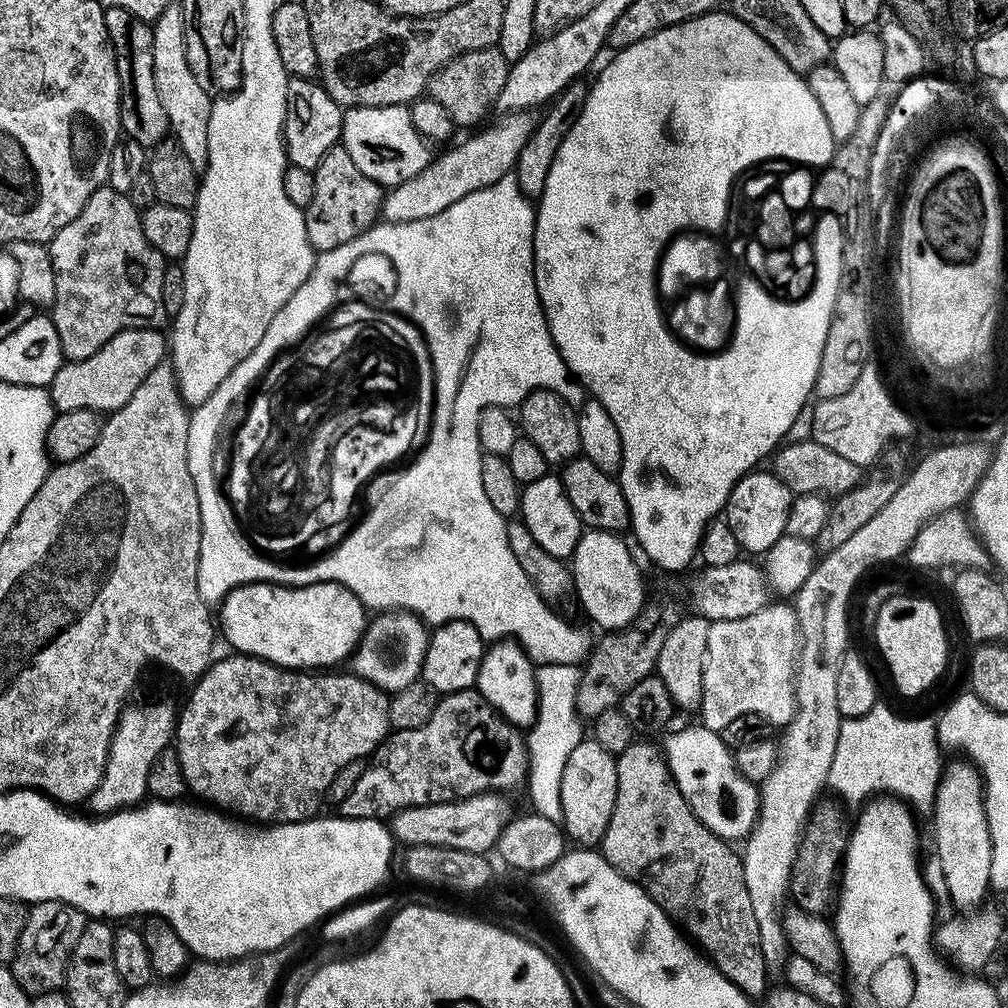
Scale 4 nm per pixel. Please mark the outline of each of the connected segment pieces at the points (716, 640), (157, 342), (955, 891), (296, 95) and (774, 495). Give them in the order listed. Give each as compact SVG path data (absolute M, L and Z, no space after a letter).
M769 603L768 607L758 610L758 614L750 614L750 618L709 623L698 720L711 732L719 733L728 723L734 722L734 718L742 718L742 714L758 714L769 725L783 726L796 713L796 657L800 651L800 627L795 607L788 605L787 608L784 604L787 603Z
M127 328L114 334L114 338L110 338L102 350L90 354L90 358L61 363L50 385L53 409L56 412L90 410L111 414L126 406L126 402L134 398L134 390L142 386L146 374L150 374L154 366L165 363L170 344L162 333L160 328Z
M959 759L943 769L936 791L936 856L944 871L949 898L960 908L976 910L981 907L980 899L990 892L992 839L984 809L984 781L975 764Z
M289 79L286 86L286 118L284 119L284 154L288 164L316 169L326 158L326 150L341 143L345 109L326 94L323 84L315 79Z
M753 470L740 477L740 481L730 490L722 513L722 518L745 553L765 554L770 551L786 533L786 518L790 518L794 493L778 479L775 472L760 471Z

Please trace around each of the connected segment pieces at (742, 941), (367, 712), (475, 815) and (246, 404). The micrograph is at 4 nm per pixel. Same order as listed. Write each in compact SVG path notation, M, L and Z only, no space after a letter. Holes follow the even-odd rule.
M640 742L632 743L628 749L616 756L616 773L618 774L616 805L614 806L614 814L610 814L610 822L606 826L606 834L599 842L599 851L607 858L612 868L618 869L623 876L635 880L636 883L648 893L648 897L672 919L672 923L680 929L685 937L691 938L694 941L695 947L699 949L707 959L711 960L712 965L715 966L731 984L738 986L738 990L742 990L750 997L763 997L770 988L770 983L768 984L770 965L764 961L764 951L760 945L760 935L758 934L758 918L754 918L754 906L750 906L750 890L746 890L746 882L744 881L744 861L741 853L737 851L737 849L735 852L735 850L732 849L735 847L733 847L729 841L719 840L719 838L695 816L692 812L692 807L688 805L686 798L680 793L676 783L672 781L672 775L668 773L668 764L664 760L663 751L661 751L657 745L655 748L652 744L640 744Z
M231 655L209 664L203 676L191 685L192 693L176 717L174 751L178 762L182 762L188 791L233 817L264 826L313 819L321 811L320 803L325 803L334 774L346 762L371 757L388 739L389 697L361 676L340 672L344 670L317 674L281 668L257 656Z
M493 790L478 792L475 796L467 796L465 800L401 808L390 817L390 831L404 846L429 844L430 847L456 848L458 851L488 854L493 851L500 832L514 816L512 804L504 796L507 795L503 791Z
M509 174L509 175L506 175L506 176L503 176L503 177L502 177L502 178L498 178L498 182L494 182L494 183L493 183L493 184L492 184L492 185L490 185L490 186L489 186L489 188L483 188L483 189L482 189L482 190L474 190L474 191L473 191L473 192L471 192L471 193L470 193L470 194L466 194L466 198L458 198L458 202L454 202L454 206L446 206L446 210L442 210L442 214L434 214L434 218L422 218L422 219L421 219L421 220L419 220L419 221L418 221L418 222L402 222L402 223L401 223L401 224L389 224L389 223L387 223L387 222L377 222L377 223L375 223L375 224L373 224L373 225L372 225L372 227L371 227L371 228L367 228L367 229L366 229L366 230L365 230L365 231L364 231L364 233L362 233L362 234L361 234L361 236L359 236L359 237L358 237L358 238L354 238L354 239L353 239L353 240L351 240L351 241L350 241L350 242L346 242L346 243L345 243L345 244L343 244L343 245L342 245L342 246L338 246L338 247L337 247L337 248L335 248L335 249L334 249L334 250L326 250L326 251L325 251L325 252L322 252L322 253L319 253L319 255L317 255L317 257L316 257L316 264L315 264L315 266L313 266L313 267L312 267L312 269L311 269L311 270L310 270L310 274L309 274L309 275L308 275L308 277L307 277L307 278L306 278L306 282L302 282L302 286L298 286L298 290L294 290L294 294L293 294L293 295L292 295L292 297L291 297L291 298L290 298L290 302L286 302L286 306L282 306L282 310L278 310L278 314L274 314L274 318L273 318L273 319L272 319L272 321L271 321L271 322L270 322L270 326L266 326L266 334L262 334L262 342L258 342L258 346L254 346L254 350L250 350L250 354L246 354L246 358L242 358L242 362L238 362L238 366L234 366L234 370L230 370L230 374L229 374L229 375L228 375L228 376L227 376L227 378L226 378L226 379L224 379L224 380L223 380L223 382L222 382L222 383L223 383L223 384L224 384L224 388L220 388L220 392L217 392L217 391L216 391L216 390L214 390L214 392L215 392L215 394L216 394L216 396L214 396L214 395L213 395L213 394L210 394L210 397L211 397L211 398L212 398L212 400L209 400L209 399L208 399L208 398L206 398L206 401L208 401L208 404L205 404L205 402L202 402L202 403L201 403L201 404L197 404L197 405L195 405L195 407L193 407L193 408L192 408L192 409L191 409L191 412L190 412L190 415L189 415L189 417L188 417L188 437L187 437L187 438L186 438L186 462L187 462L187 463L188 463L188 469L189 469L189 470L190 470L190 478L194 478L194 490L195 490L195 491L196 491L196 493L197 493L197 494L198 494L198 510L199 510L199 511L200 511L200 521L201 521L201 522L202 522L202 542L201 542L201 543L200 543L200 561L199 561L199 562L198 562L198 590L199 590L199 593L200 593L200 594L202 594L202 598L203 598L203 599L204 599L204 603L205 603L205 604L207 604L207 605L209 605L209 606L216 606L216 605L219 605L219 604L220 604L220 603L221 603L221 601L223 601L223 599L224 599L224 597L225 597L225 595L226 595L226 586L228 586L228 585L231 585L231 584L232 584L232 583L233 583L233 580L232 580L232 556L231 556L231 554L230 554L230 553L228 553L228 552L224 552L224 496L223 496L223 494L222 494L222 493L220 493L220 484L219 484L219 482L218 482L218 481L216 481L216 439L218 439L218 438L220 438L220 439L222 439L222 440L232 440L232 439L234 439L234 438L235 438L235 436L236 436L236 434L237 434L237 436L238 436L238 437L240 437L240 438L242 438L242 439L244 439L244 447L242 447L242 448L241 448L241 450L240 450L240 452L236 452L236 453L234 453L234 454L233 454L233 456L232 456L232 460L233 460L233 464L232 464L232 466L231 466L231 468L230 468L230 470L229 470L229 472L228 472L228 476L229 476L229 478L228 478L228 492L229 492L229 494L230 494L230 500L231 500L231 502L232 502L232 503L234 503L234 508L235 508L235 510L236 510L236 512L237 512L237 514L238 514L238 515L240 515L240 516L242 516L242 515L244 515L244 514L246 514L246 513L248 513L248 514L252 514L252 513L256 513L256 514L260 514L260 520L261 520L261 522L262 522L262 524L261 524L261 526L260 526L260 528L261 528L261 530L262 530L262 531L264 531L264 532L263 532L263 534L258 534L258 535L256 535L256 536L255 536L255 538L254 538L254 542L255 542L255 544L256 544L256 545L257 545L257 546L258 546L258 547L260 547L260 548L262 548L262 549L263 549L263 550L260 550L260 551L259 551L259 550L258 550L258 549L256 549L256 548L250 548L250 549L249 549L249 548L248 548L248 547L246 547L246 546L244 546L244 547L242 547L242 548L241 548L241 550L240 550L240 556L241 556L241 558L242 558L242 559L244 559L244 560L252 560L252 561L251 561L251 562L254 562L254 564L255 564L255 566L263 566L263 564L268 564L268 565L269 565L269 566L274 566L274 567L276 567L276 568L280 568L280 572L301 572L301 570L302 570L302 571L304 571L304 572L340 572L340 584L341 584L341 585L342 585L342 586L346 586L346 587L347 587L347 588L348 588L348 589L349 589L349 590L351 590L351 592L353 592L353 593L354 593L354 595L355 595L355 596L357 596L357 597L358 597L358 599L359 599L359 600L361 600L361 601L362 601L362 602L363 602L363 604L364 604L364 607L365 607L365 609L368 609L368 610L403 610L403 611L406 611L406 612L413 612L413 614L415 614L415 615L416 615L416 616L418 616L418 617L420 617L420 619L421 619L421 620L423 620L423 621L424 621L424 622L425 622L425 623L426 623L426 624L428 624L428 625L430 625L430 626L439 626L439 625L441 625L441 624L445 624L445 622L446 622L446 621L448 621L448 620L465 620L465 621L466 621L466 622L470 622L470 623L471 623L471 624L472 624L472 625L473 625L473 626L474 626L474 627L475 627L475 628L476 628L476 629L477 629L477 630L478 630L478 634L479 634L479 635L480 635L480 637L482 637L482 638L483 638L483 640L484 640L484 641L485 641L485 642L495 642L495 641L498 641L498 640L507 640L507 639L509 639L509 638L511 638L511 639L513 639L513 640L515 640L515 641L516 641L516 643L518 643L518 644L521 644L521 645L522 645L522 647L523 647L523 648L524 648L524 652L525 652L525 653L526 653L526 654L527 654L527 656L528 656L528 657L529 657L529 658L530 658L530 659L532 659L532 660L533 660L533 662L535 662L535 663L536 663L536 664L537 664L537 665L544 665L544 664L575 664L575 665L579 665L579 666L580 666L580 665L583 665L583 664L584 664L584 663L585 663L585 661L587 661L587 658L588 658L588 653L589 653L589 651L590 651L590 649L591 649L591 647L592 647L592 645L593 645L593 643L594 643L594 640L593 640L593 637L591 637L591 638L590 638L590 637L588 637L588 632L587 632L587 630L586 630L586 629L584 629L584 628L575 628L575 626L574 626L574 625L572 625L572 624L567 624L567 622L566 622L566 621L564 621L564 620L563 620L563 618L562 618L562 617L560 617L560 616L559 616L559 614L558 614L558 613L556 613L556 612L551 612L551 610L550 610L550 609L548 609L548 604L549 604L549 601L548 601L548 600L547 600L547 599L545 599L545 597L542 597L542 596L540 596L540 595L539 595L539 594L538 594L538 590L534 590L534 586L533 586L533 585L532 585L532 583L531 583L531 582L530 582L530 578L529 578L529 577L528 577L528 575L527 575L527 574L525 574L525 572L524 572L524 571L523 571L523 570L522 570L522 566L518 566L518 558L514 558L514 554L513 554L513 553L512 553L512 551L511 551L511 550L510 550L510 542L509 542L509 541L508 541L508 526L507 526L507 523L506 523L506 520L505 520L505 517L502 517L502 516L500 516L500 515L499 515L499 514L498 514L498 510L494 510L494 506L490 506L490 501L489 501L489 500L488 500L488 499L487 499L487 498L486 498L486 493L485 493L485 492L484 492L484 491L482 491L482 462L481 462L481 461L480 461L480 458L481 458L481 455L482 455L482 449L481 449L481 447L480 447L480 439L479 439L479 438L478 438L478 426L479 426L479 425L480 425L480 409L481 409L481 408L486 408L486 407L489 407L489 406L499 406L499 407L501 407L501 408L503 408L503 409L505 409L505 410L508 410L508 409L511 409L511 407L510 407L510 406L511 406L511 404L512 404L512 407L513 407L513 406L519 406L519 405L520 405L520 404L521 404L521 403L522 403L522 402L523 402L523 400L525 400L525 398L526 398L526 397L528 397L528 395L530 395L530 393L531 393L531 392L533 392L533 391L534 391L534 390L538 390L538 389L539 389L539 388L550 388L550 389L552 389L552 391L554 391L554 392L556 392L556 393L557 393L557 394L559 394L559 396L560 396L560 397L561 397L561 398L562 398L562 399L564 399L564 400L565 400L565 402L566 402L566 403L567 403L567 404L570 404L570 405L573 405L573 406L579 406L579 405L581 405L581 404L583 404L583 403L584 403L584 401L585 401L585 399L586 399L586 389L585 389L585 387L584 387L584 385L583 385L583 384L581 384L581 383L580 383L580 381L579 381L579 380L577 380L577 379L576 379L576 377L575 377L575 376L573 376L573 375L572 375L572 373L571 373L571 372L569 372L569 371L568 371L568 367L567 367L567 366L565 366L565 364L564 364L564 359L562 359L562 358L561 358L561 357L560 357L560 355L559 355L559 354L558 354L558 350L557 350L557 349L556 349L556 347L555 347L555 346L554 346L554 342L553 342L553 341L552 341L552 335L551 335L551 334L550 334L550 330L549 330L549 329L548 329L548 323L547 323L547 322L546 322L546 318L545 318L545 317L544 317L544 308L543 308L543 306L542 306L542 305L541 305L541 304L540 304L540 299L539 299L539 298L538 298L538 286L537 286L537 285L536 285L536 279L535 279L535 278L534 278L534 254L533 254L533 253L532 253L532 247L533 247L533 246L534 246L534 230L535 230L535 229L536 229L536 208L535 208L535 207L534 207L534 204L533 204L533 201L532 201L532 200L531 200L531 199L529 199L529 197L527 197L527 196L524 196L524 195L523 195L523 194L522 194L522 190L521 190L521 189L520 189L520 187L519 187L519 186L518 186L518 182L517 182L517 181L516 181L516 178L515 178L515 175L512 175L512 174ZM406 431L410 431L410 432L413 432L413 434L414 434L414 435L416 435L416 436L424 436L424 435L426 435L426 434L427 434L427 432L428 432L428 441L426 441L426 442L425 442L425 444L424 444L424 449L422 449L422 450L421 450L421 452L420 452L420 453L418 453L418 454L417 454L417 456L416 456L416 461L414 461L414 462L413 462L413 464L408 464L408 465L406 465L406 466L405 466L405 468L396 468L396 469L394 469L394 470L393 470L393 472L384 472L384 473L382 473L382 474L381 474L381 476L376 476L376 475L378 475L378 474L379 474L379 472L380 472L380 469L382 469L382 468L384 468L384 467L386 467L386 466L387 466L387 465L388 465L388 464L390 464L390 463L392 463L392 462L394 462L394 461L396 461L396 460L397 460L397 459L398 459L398 458L400 458L400 457L402 457L402 456L403 456L403 455L404 455L404 454L405 454L405 453L406 453L406 452L407 452L407 451L408 451L408 450L409 450L409 449L410 449L410 448L411 448L411 446L412 446L412 444L413 444L413 442L414 442L414 438L413 438L413 436L412 436L412 435L410 435L410 434L408 434L408 435L406 435L406 436L405 436L405 438L404 438L404 440L403 440L403 442L402 442L402 443L400 443L400 444L399 444L399 445L398 445L398 446L397 446L397 447L396 447L396 448L395 448L395 449L394 449L394 450L392 450L392 451L388 451L388 448L386 448L386 449L384 449L384 448L381 448L381 450L380 450L380 451L379 451L379 452L378 452L378 455L376 455L376 456L372 456L372 455L370 455L370 457L368 457L368 452L370 452L370 450L368 450L368 448L374 448L374 447L376 447L376 446L375 446L375 444L372 444L372 442L370 442L370 440L368 440L368 436L366 436L366 434L364 434L364 432L370 432L370 434L384 434L384 435L385 435L385 437L384 437L384 439L383 439L383 441L382 441L382 442L383 442L383 443L386 443L386 444L388 444L388 443L393 443L393 442L394 442L394 441L396 441L396 440L397 440L397 438L398 438L398 434L397 434L397 432L406 432ZM263 450L264 450L264 465L262 465L262 466L261 466L261 468L260 468L260 470L261 470L261 472L262 472L262 473L264 473L264 477L262 477L262 478L261 478L261 479L260 479L260 480L259 480L259 482L258 482L258 484L259 484L259 485L258 485L258 486L257 486L257 488L252 488L252 464L256 464L256 463L258 463L258 462L259 462L259 460L260 460L260 456L259 456L259 454L260 454L260 453L262 453L262 452L263 452ZM368 480L372 480L372 481L370 481L370 482L369 482L369 484L368 484L368 513L366 513L366 514L365 514L365 516L364 516L364 517L362 517L362 518L361 518L361 520L360 520L360 521L358 521L358 522L357 522L357 524L356 524L356 525L354 525L354 526L353 526L353 528L352 528L352 533L350 533L350 534L349 534L349 536L348 536L348 537L346 537L346 538L345 538L345 540L344 540L344 541L342 541L342 542L341 542L341 544L340 544L340 545L338 545L338 546L337 546L337 548L336 548L336 549L334 549L334 550L333 550L333 552L332 552L332 553L330 553L330 554L329 554L329 556L324 556L324 555L326 555L326 554L327 554L327 553L328 553L328 552L329 552L329 551L330 551L330 550L331 550L331 548L332 548L332 536L331 536L331 535L332 535L332 534L334 534L334 532L338 532L338 531L341 531L341 530L342 530L342 529L343 529L343 526L344 526L344 522L342 522L342 521L341 521L341 520L334 520L334 522L328 522L328 524L324 524L324 512L322 512L322 508L320 508L320 506L324 506L324 504L326 504L326 502L328 502L328 500L349 500L349 501L350 501L350 502L351 502L351 503L353 503L353 504L354 504L354 503L355 503L355 500L356 500L356 499L357 499L357 496L358 496L358 494L357 494L357 493L358 493L358 492L359 492L359 490L360 490L360 488L361 488L361 487L362 487L362 486L363 486L363 485L364 485L364 484L365 484L365 483L366 483L366 482L367 482L367 481L368 481Z

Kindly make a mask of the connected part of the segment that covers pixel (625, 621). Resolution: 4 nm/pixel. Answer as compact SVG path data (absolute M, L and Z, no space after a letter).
M587 529L570 557L576 600L603 631L620 631L635 623L646 603L642 574L622 539L617 533Z

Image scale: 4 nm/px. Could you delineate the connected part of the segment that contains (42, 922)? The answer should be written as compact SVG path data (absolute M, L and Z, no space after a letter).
M57 900L38 902L27 909L22 934L10 961L14 978L25 992L40 996L43 992L63 989L68 959L72 957L74 946L78 946L78 938L82 938L85 927L83 912Z

